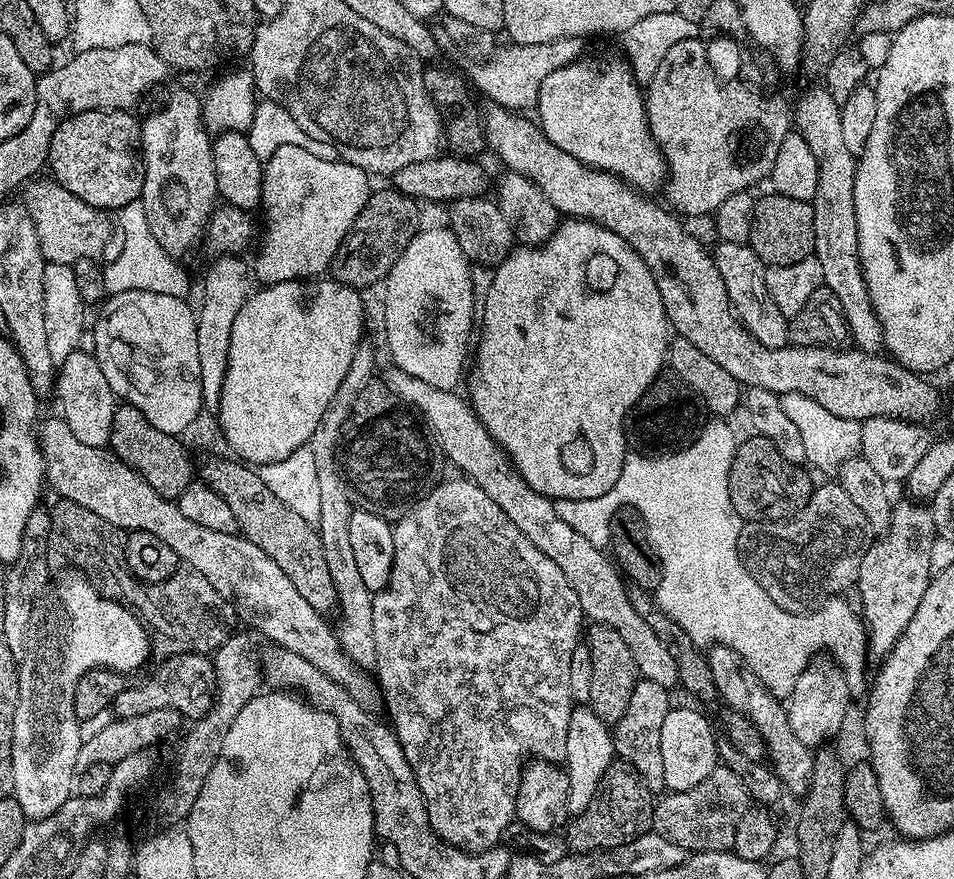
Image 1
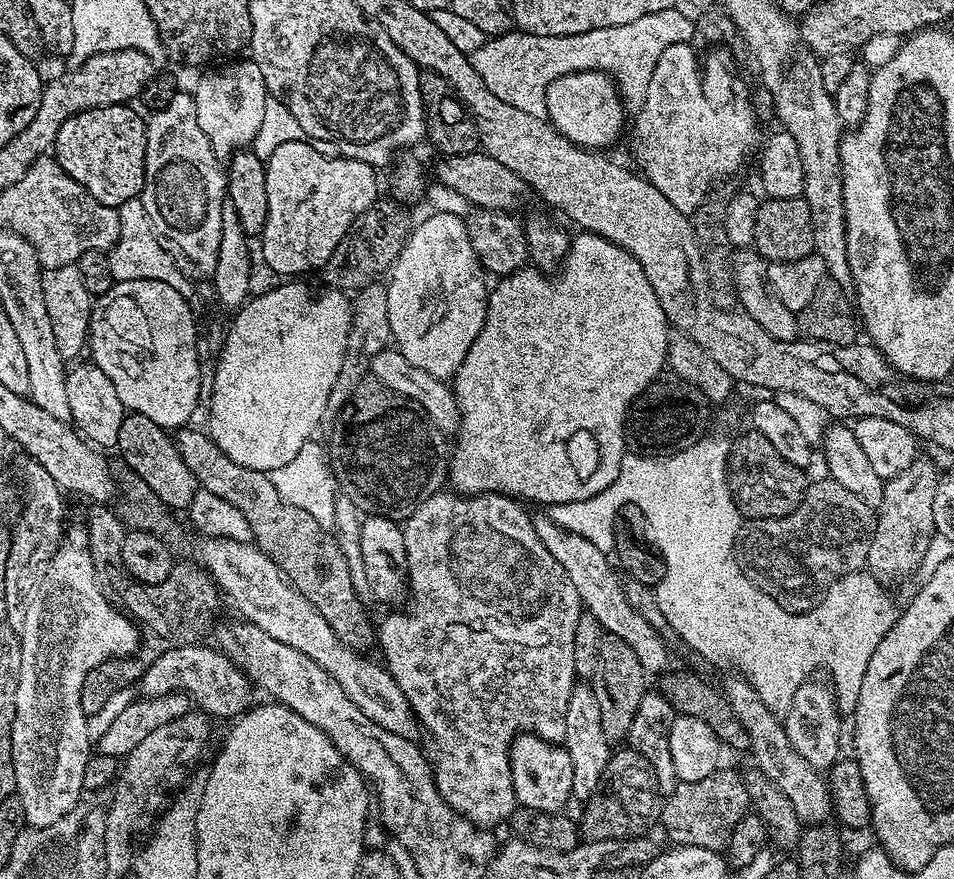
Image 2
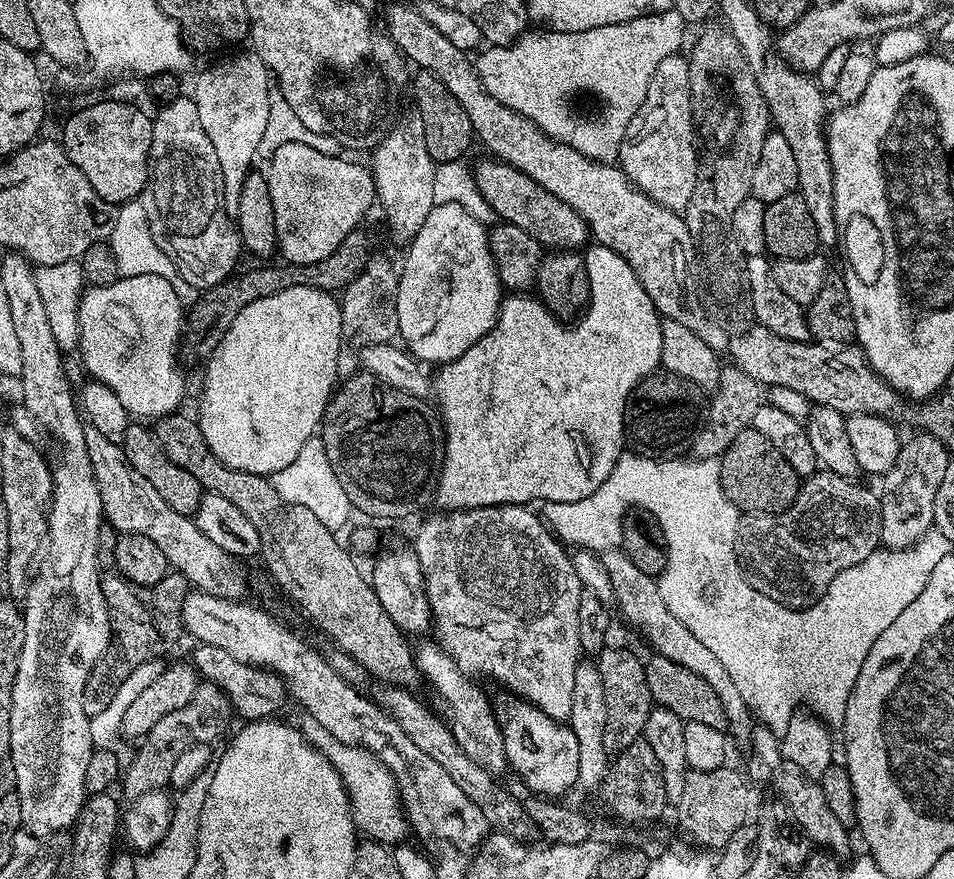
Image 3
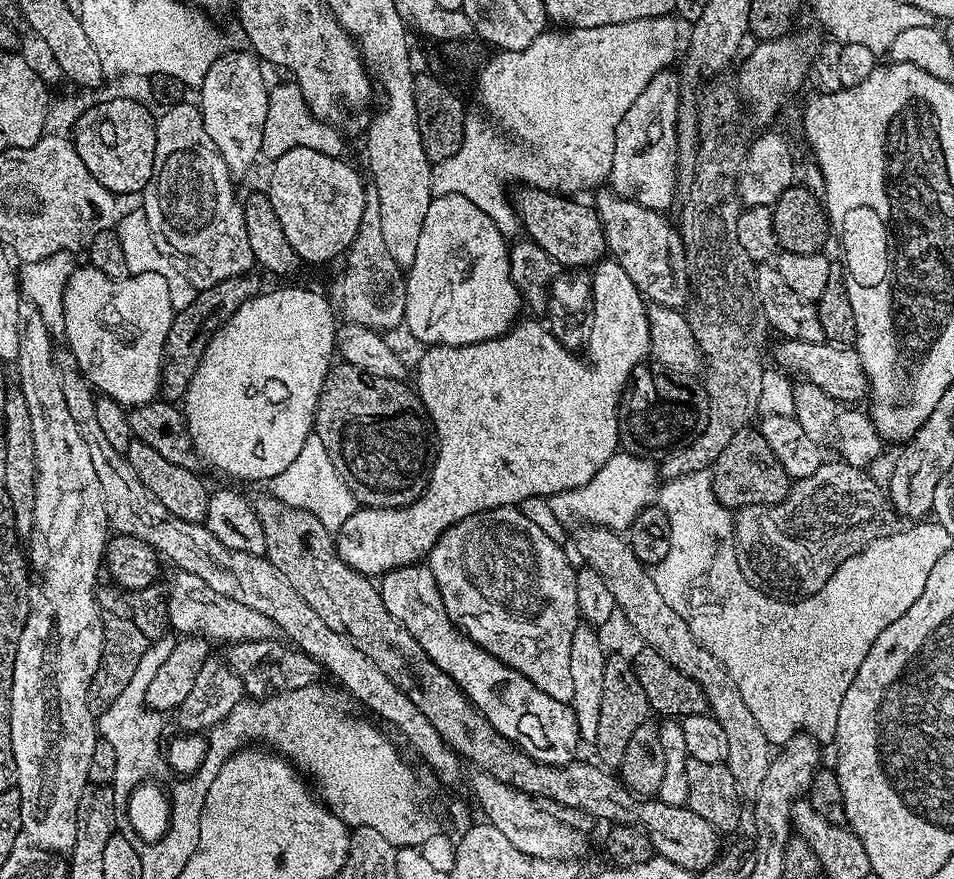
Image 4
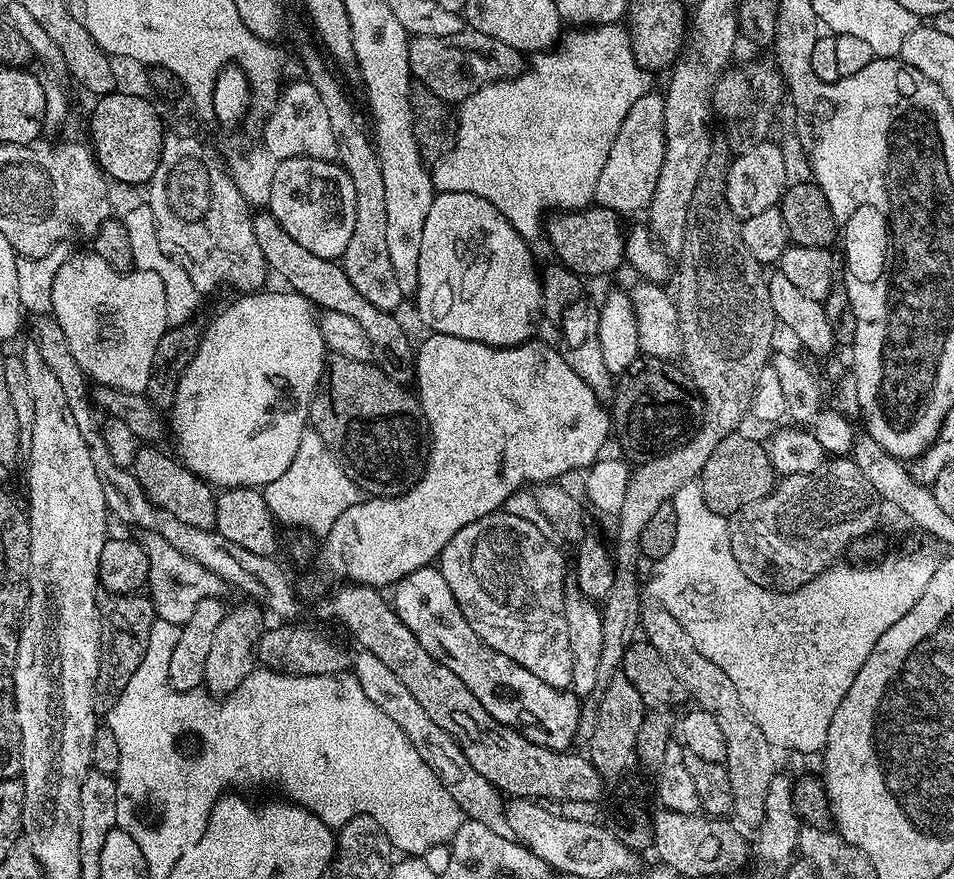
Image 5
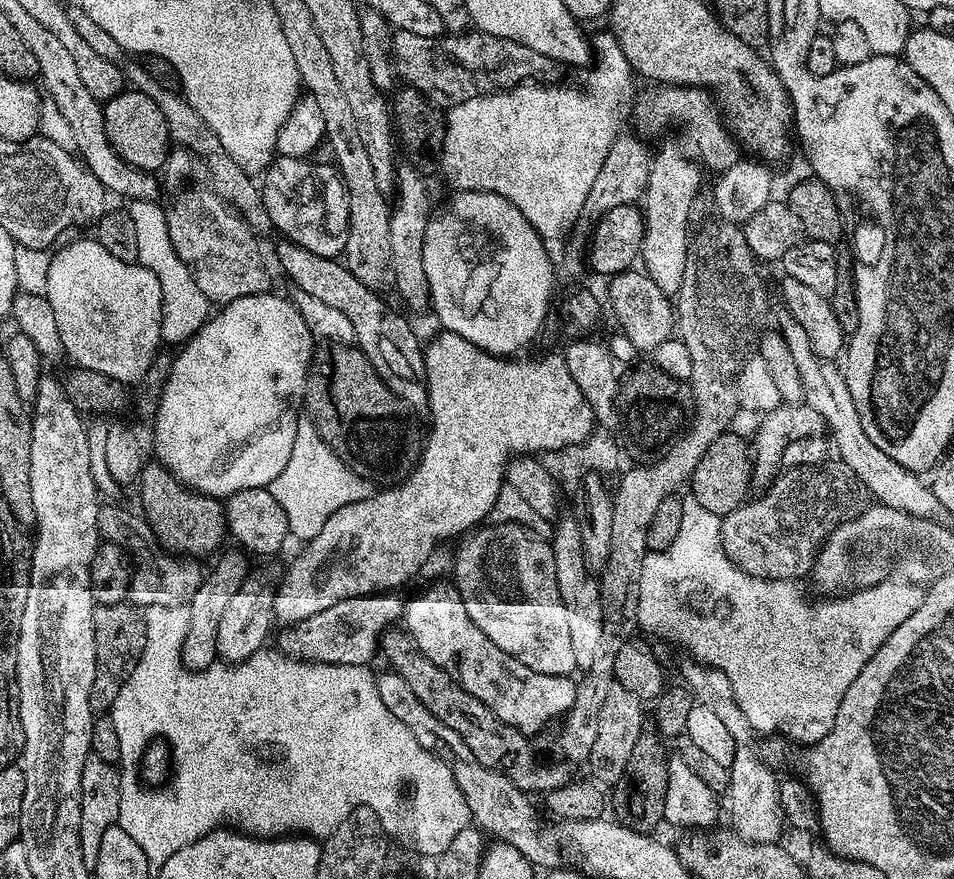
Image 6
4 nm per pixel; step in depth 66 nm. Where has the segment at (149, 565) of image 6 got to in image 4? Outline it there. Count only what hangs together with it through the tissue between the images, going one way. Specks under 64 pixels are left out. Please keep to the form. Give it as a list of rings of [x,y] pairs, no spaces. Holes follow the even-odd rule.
[[[177,571],[175,575],[176,581],[166,588],[168,623],[173,633],[203,634],[212,642],[225,640],[228,646],[249,640],[270,640],[277,635],[276,623],[266,618],[266,614],[258,614],[258,610],[250,610],[250,606],[242,606],[242,602],[234,602],[234,598],[226,598],[210,590],[210,586],[194,574]]]

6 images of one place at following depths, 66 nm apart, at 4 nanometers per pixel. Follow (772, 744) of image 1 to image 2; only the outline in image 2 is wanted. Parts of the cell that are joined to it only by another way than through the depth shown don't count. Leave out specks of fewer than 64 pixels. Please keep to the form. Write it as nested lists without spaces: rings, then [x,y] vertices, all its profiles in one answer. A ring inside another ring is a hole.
[[[739,674],[731,675],[725,678],[724,684],[722,683],[722,695],[730,702],[734,714],[738,714],[738,722],[742,722],[742,726],[746,726],[750,756],[756,759],[753,760],[755,767],[760,768],[762,774],[766,774],[766,778],[774,781],[778,790],[782,790],[782,794],[786,794],[786,798],[790,798],[790,806],[794,806],[794,814],[798,814],[801,825],[811,826],[825,823],[829,819],[832,807],[832,796],[828,793],[827,779],[817,768],[810,766],[810,762],[806,762],[806,758],[802,758],[802,754],[798,754],[798,750],[794,750],[794,746],[790,746],[790,738],[786,738],[783,719],[777,713],[772,712],[770,706],[766,706],[766,702],[762,702],[762,698],[758,698],[758,690],[754,690],[754,686],[750,686],[748,679]]]

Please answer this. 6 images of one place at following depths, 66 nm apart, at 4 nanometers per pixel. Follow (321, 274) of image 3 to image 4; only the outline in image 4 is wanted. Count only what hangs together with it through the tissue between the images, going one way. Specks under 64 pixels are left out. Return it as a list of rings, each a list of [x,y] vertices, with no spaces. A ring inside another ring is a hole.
[[[256,274],[226,278],[226,282],[218,282],[209,288],[199,289],[194,302],[190,302],[190,306],[179,309],[173,315],[170,334],[166,334],[168,346],[164,365],[160,368],[163,399],[169,402],[183,401],[190,386],[190,378],[194,378],[194,370],[198,370],[198,362],[202,362],[206,346],[210,346],[210,338],[214,338],[214,334],[232,317],[238,306],[242,306],[250,298],[259,296],[261,291],[262,285]]]

